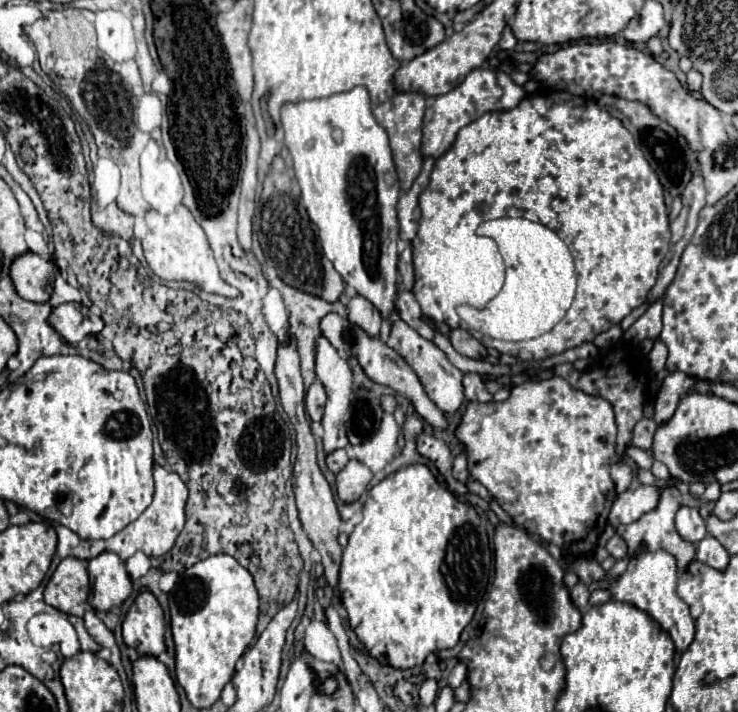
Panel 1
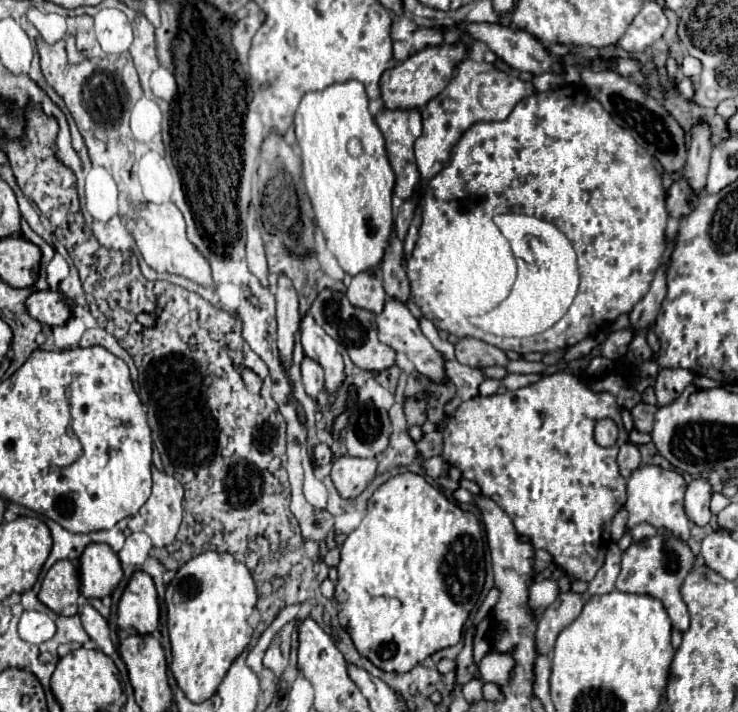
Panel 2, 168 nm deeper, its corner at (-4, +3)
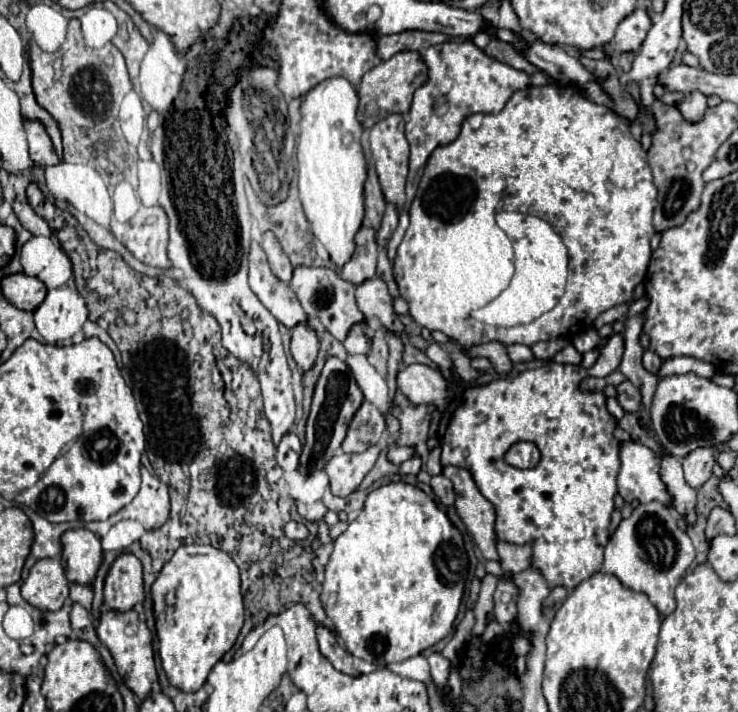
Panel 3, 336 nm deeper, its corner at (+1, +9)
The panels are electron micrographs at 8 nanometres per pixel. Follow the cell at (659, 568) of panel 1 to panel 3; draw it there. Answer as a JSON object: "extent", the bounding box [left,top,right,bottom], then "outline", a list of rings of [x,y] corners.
{"extent":[603,501,695,617],"outline":[[[653,501],[637,505],[629,519],[623,519],[605,547],[603,571],[615,575],[623,585],[643,591],[663,617],[675,609],[675,587],[695,559],[695,547],[685,531],[677,527],[669,507]]]}

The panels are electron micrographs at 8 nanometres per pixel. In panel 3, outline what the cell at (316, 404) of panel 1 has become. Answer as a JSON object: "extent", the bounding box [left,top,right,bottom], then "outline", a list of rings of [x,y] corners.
{"extent":[291,325,319,373],"outline":[[[297,325],[291,331],[291,355],[303,373],[307,373],[315,365],[317,351],[319,351],[317,333],[307,325]]]}

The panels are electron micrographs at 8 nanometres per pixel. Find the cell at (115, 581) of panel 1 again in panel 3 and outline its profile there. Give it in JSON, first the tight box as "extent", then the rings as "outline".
{"extent":[61,529,101,585],"outline":[[[71,529],[61,537],[61,557],[65,557],[65,575],[71,583],[91,585],[101,563],[101,539],[89,529]]]}

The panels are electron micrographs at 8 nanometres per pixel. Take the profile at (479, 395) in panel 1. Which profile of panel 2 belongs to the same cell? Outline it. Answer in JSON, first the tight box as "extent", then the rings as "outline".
{"extent":[444,361,484,415],"outline":[[[444,361],[444,373],[456,387],[456,395],[444,405],[444,411],[450,415],[460,403],[478,395],[478,385],[484,381],[484,375],[480,369],[466,367],[458,361]]]}

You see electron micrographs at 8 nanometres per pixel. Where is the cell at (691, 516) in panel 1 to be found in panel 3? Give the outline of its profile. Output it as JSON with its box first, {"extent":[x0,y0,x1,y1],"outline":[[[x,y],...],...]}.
{"extent":[683,447,715,491],"outline":[[[701,447],[689,453],[683,459],[683,471],[685,471],[687,485],[699,491],[705,485],[705,481],[713,475],[713,465],[715,465],[715,457],[713,457],[711,447]]]}

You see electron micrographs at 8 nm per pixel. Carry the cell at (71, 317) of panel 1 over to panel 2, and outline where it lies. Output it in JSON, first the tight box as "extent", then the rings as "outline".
{"extent":[26,291,70,325],"outline":[[[34,291],[26,299],[26,309],[28,313],[44,323],[44,325],[62,325],[70,317],[70,305],[68,299],[62,297],[58,291]]]}

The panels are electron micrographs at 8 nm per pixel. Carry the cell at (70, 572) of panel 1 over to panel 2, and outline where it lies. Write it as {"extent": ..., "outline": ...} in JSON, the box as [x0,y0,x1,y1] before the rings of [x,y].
{"extent":[38,561,80,615],"outline":[[[58,561],[46,573],[38,599],[58,615],[76,615],[80,597],[78,569],[72,561]]]}

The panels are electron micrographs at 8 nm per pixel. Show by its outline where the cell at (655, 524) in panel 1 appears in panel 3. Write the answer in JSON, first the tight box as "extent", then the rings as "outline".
{"extent":[617,441,673,509],"outline":[[[627,441],[621,443],[621,469],[617,475],[619,495],[625,503],[649,503],[661,501],[673,509],[673,497],[667,485],[661,481],[661,457],[649,447]]]}

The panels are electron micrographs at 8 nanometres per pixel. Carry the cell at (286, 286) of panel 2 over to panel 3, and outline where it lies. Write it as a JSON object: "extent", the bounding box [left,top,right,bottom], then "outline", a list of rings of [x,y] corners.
{"extent":[261,233,293,283],"outline":[[[265,233],[265,235],[263,235],[261,245],[263,245],[265,253],[267,253],[269,267],[271,267],[273,275],[275,275],[275,277],[279,277],[281,281],[289,283],[289,281],[291,281],[291,277],[293,277],[293,267],[291,267],[291,263],[289,263],[289,259],[287,259],[287,255],[283,253],[281,245],[277,243],[275,235],[273,235],[273,233]]]}

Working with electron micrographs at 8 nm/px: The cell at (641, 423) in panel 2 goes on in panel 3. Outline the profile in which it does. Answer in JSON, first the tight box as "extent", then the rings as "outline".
{"extent":[617,381,641,413],"outline":[[[623,381],[623,383],[617,387],[617,391],[619,391],[617,401],[619,401],[619,405],[621,405],[627,413],[637,413],[637,411],[641,409],[641,393],[639,393],[639,389],[633,387],[629,381]]]}

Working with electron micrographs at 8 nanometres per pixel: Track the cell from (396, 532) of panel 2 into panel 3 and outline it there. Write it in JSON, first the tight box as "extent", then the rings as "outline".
{"extent":[321,481,469,667],"outline":[[[395,481],[395,483],[381,485],[381,487],[373,489],[367,495],[365,507],[357,515],[357,519],[351,521],[349,527],[347,527],[347,531],[335,539],[333,555],[331,555],[331,559],[329,559],[327,567],[325,567],[321,603],[323,603],[323,609],[325,609],[327,617],[333,623],[335,633],[339,635],[339,639],[345,643],[347,651],[353,657],[359,657],[359,659],[363,659],[367,663],[375,663],[375,665],[385,665],[387,667],[391,663],[405,661],[409,657],[419,655],[421,651],[433,647],[437,641],[449,637],[453,633],[453,621],[455,621],[455,617],[459,613],[461,599],[463,599],[463,593],[465,593],[465,587],[467,587],[467,579],[469,579],[469,557],[467,557],[467,551],[465,551],[465,541],[463,541],[461,531],[451,523],[451,519],[447,517],[447,513],[443,509],[439,509],[439,505],[427,493],[423,493],[415,485],[409,485],[409,483],[403,483],[403,481]]]}

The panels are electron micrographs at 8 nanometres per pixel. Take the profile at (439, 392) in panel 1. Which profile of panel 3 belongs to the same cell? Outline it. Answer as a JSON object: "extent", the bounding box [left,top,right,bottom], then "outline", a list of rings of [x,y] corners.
{"extent":[355,277,405,337],"outline":[[[379,277],[375,279],[367,279],[365,283],[361,283],[355,291],[357,297],[357,305],[361,309],[361,313],[371,319],[377,317],[383,327],[399,337],[405,337],[405,325],[401,323],[399,315],[393,309],[393,297],[387,291],[387,283]]]}

